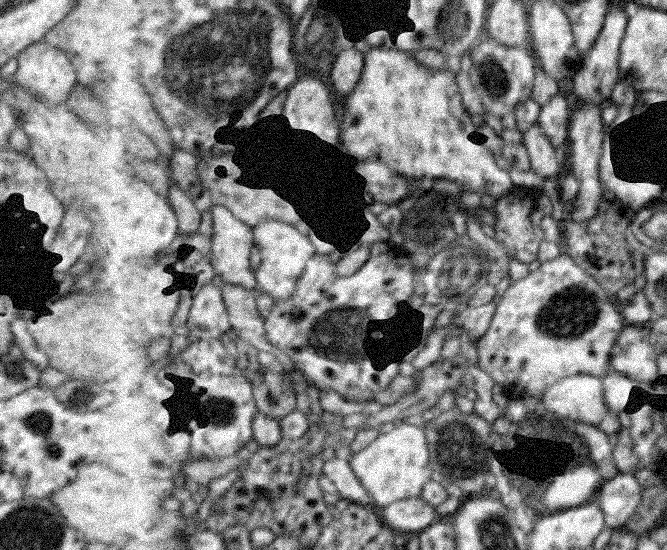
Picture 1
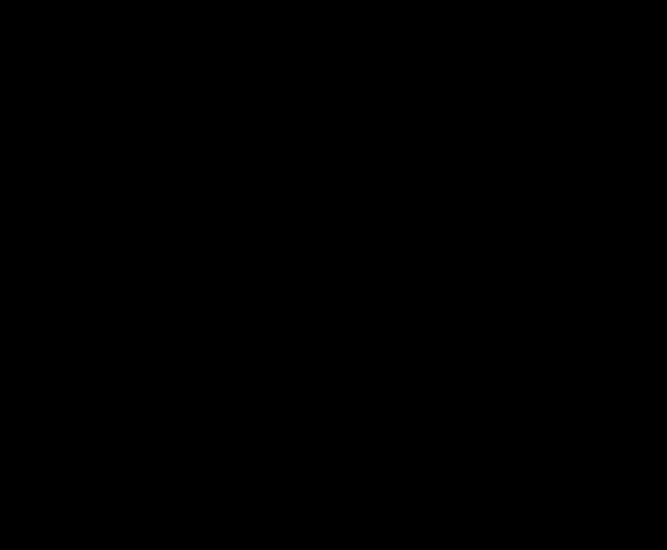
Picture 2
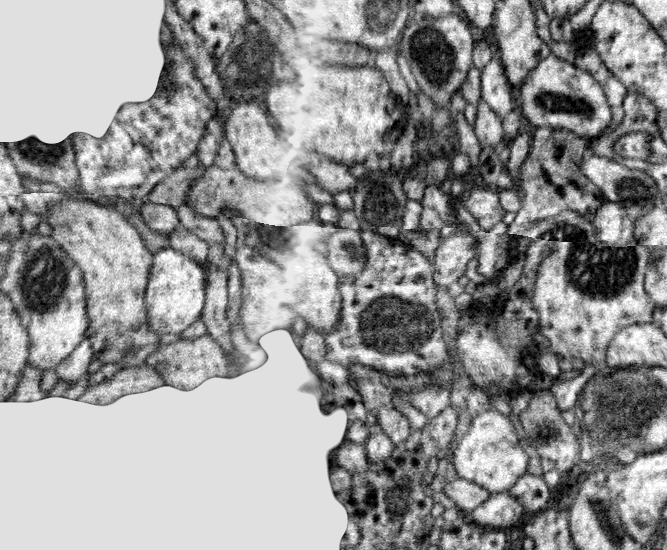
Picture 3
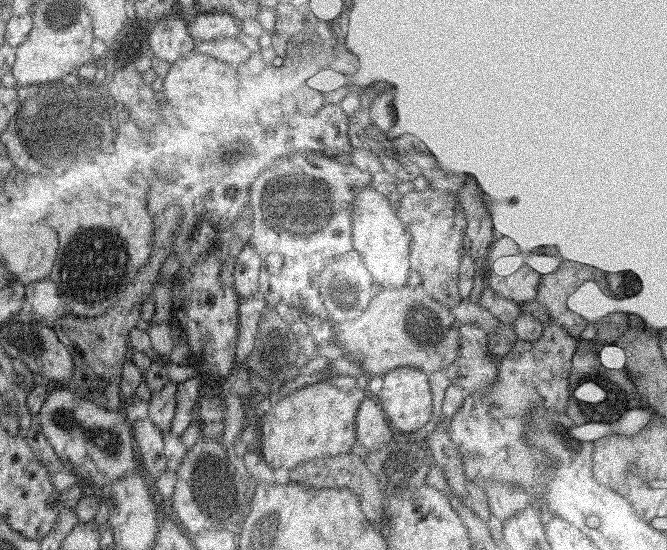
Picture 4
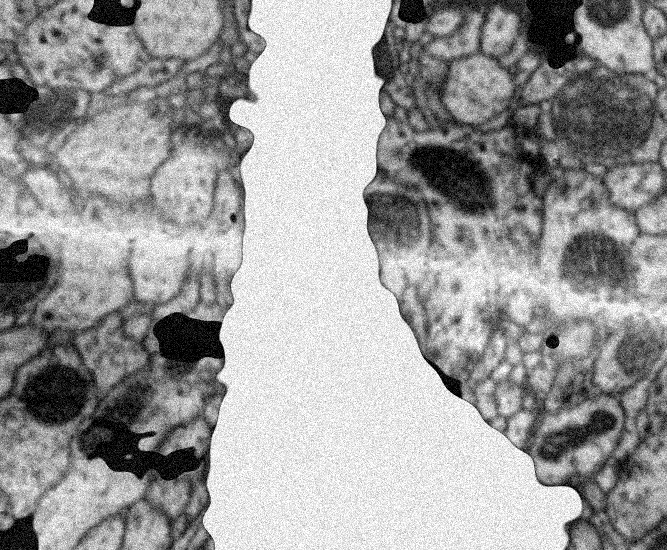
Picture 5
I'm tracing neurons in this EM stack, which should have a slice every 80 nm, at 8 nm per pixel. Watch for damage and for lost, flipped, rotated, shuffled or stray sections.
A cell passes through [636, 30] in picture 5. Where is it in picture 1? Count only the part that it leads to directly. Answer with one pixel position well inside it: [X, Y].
[570, 529]

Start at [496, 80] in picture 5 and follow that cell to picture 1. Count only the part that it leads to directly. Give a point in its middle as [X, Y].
[393, 467]

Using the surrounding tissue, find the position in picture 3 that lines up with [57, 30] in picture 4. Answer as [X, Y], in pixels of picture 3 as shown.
[644, 507]

